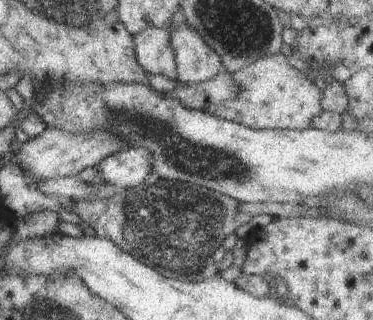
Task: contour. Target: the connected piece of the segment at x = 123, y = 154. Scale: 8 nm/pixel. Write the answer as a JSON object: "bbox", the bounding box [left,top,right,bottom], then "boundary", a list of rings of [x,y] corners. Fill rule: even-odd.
{"bbox":[100,148,152,188],"boundary":[[[125,148],[101,160],[100,180],[118,188],[140,185],[152,172],[152,155],[145,148]]]}

